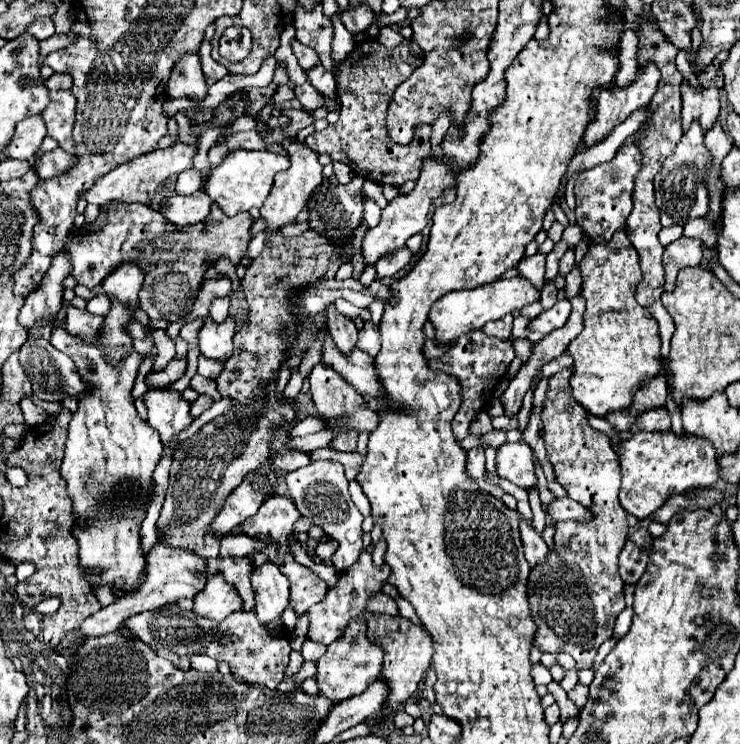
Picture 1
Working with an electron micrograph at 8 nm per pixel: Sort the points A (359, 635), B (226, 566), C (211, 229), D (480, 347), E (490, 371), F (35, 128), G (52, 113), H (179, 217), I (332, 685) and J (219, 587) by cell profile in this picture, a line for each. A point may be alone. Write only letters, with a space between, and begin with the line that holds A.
A I
B
C
D E
F
G
H
J

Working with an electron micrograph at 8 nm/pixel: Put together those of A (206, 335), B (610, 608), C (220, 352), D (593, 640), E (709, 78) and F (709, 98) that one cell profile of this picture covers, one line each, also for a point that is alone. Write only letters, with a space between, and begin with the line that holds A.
A C
B D
E
F

